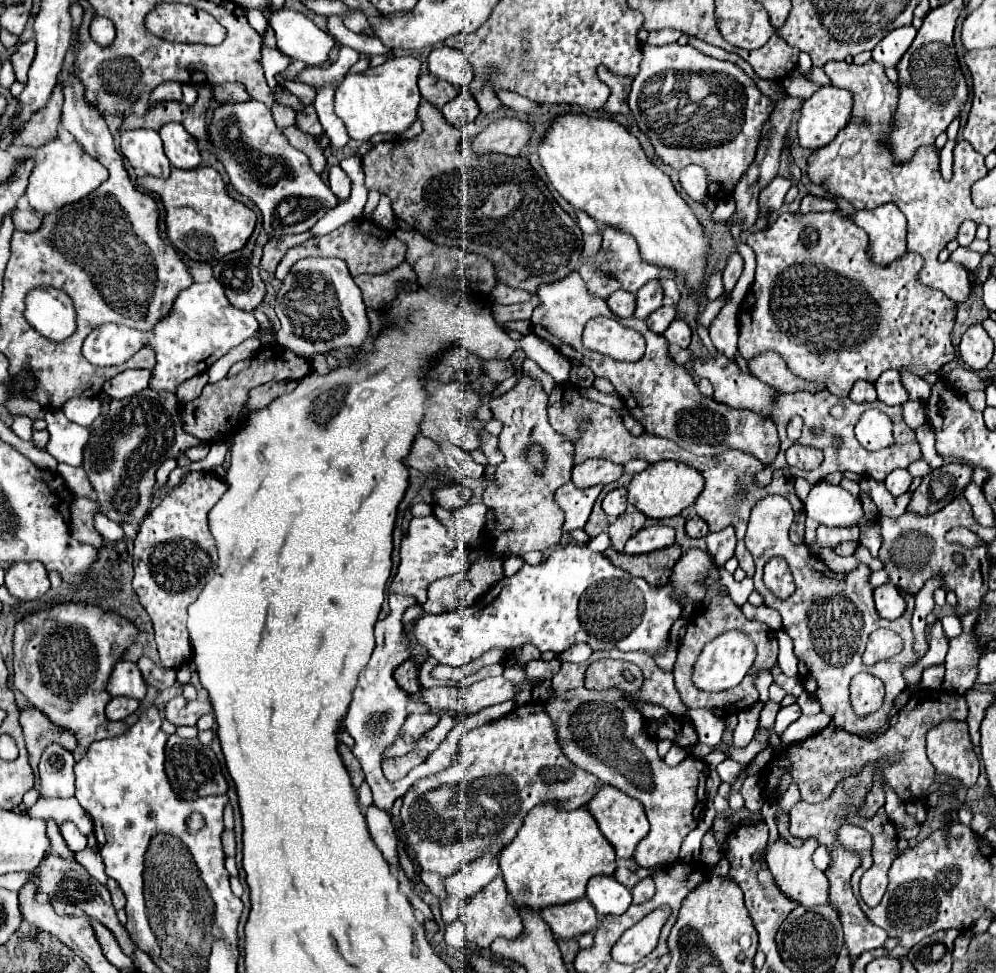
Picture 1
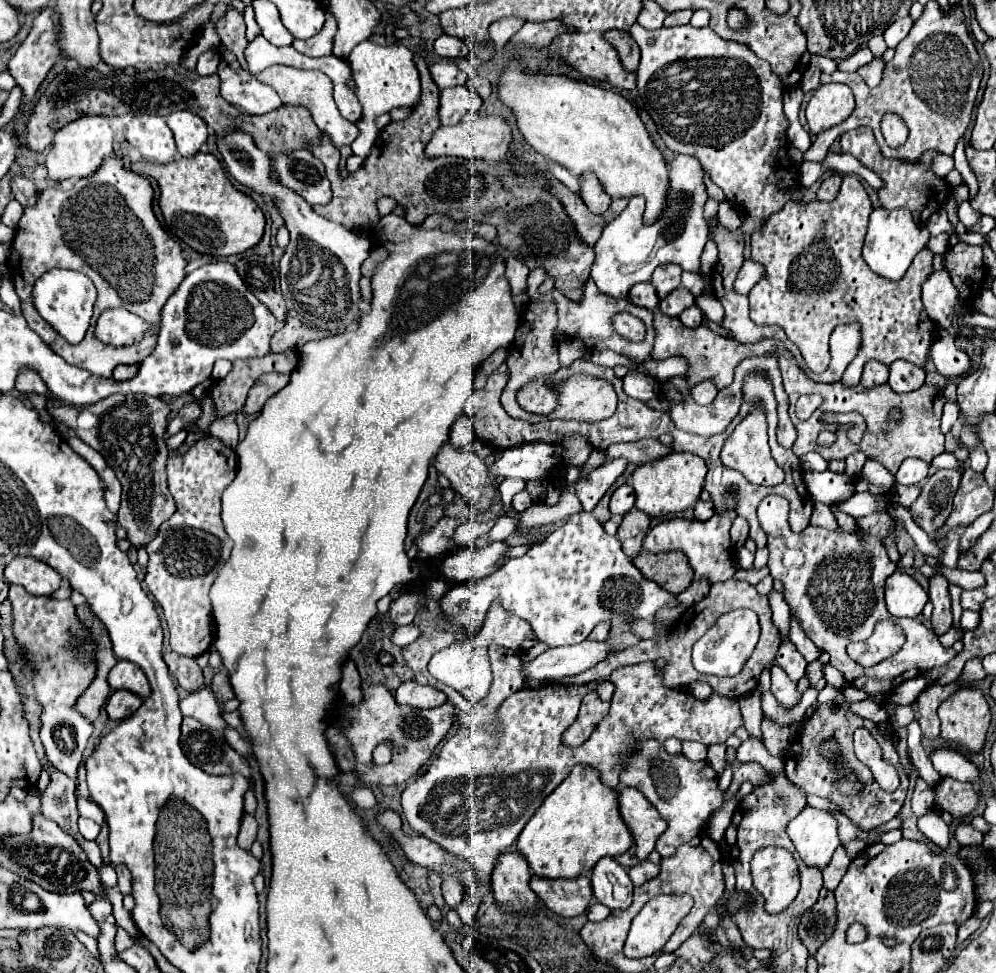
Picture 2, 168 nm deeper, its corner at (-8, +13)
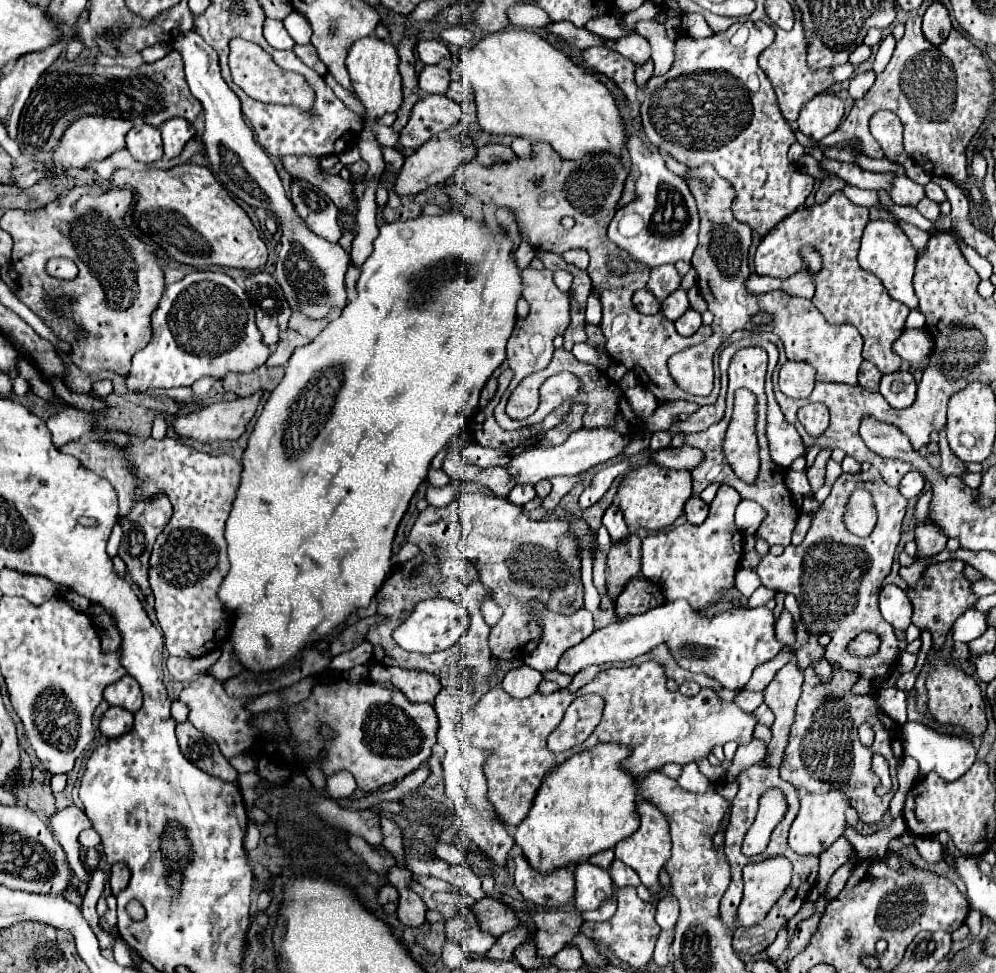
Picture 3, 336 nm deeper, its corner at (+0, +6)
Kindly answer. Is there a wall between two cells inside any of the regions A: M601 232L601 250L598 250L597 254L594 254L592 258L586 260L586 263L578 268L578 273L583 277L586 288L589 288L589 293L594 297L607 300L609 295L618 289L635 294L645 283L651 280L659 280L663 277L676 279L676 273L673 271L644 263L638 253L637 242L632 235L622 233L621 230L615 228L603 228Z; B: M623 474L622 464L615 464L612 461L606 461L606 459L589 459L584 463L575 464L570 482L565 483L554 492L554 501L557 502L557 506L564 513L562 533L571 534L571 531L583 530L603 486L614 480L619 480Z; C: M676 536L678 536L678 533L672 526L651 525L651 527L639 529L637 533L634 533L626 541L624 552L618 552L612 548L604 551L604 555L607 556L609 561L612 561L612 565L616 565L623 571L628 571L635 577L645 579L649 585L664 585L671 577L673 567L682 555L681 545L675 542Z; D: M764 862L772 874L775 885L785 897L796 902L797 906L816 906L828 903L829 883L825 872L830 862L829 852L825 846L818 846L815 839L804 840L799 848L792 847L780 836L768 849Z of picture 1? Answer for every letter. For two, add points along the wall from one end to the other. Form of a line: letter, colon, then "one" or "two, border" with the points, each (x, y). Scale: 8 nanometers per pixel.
A: one
B: two, border (570, 482), (581, 488), (596, 484), (602, 486)
C: two, border (674, 542), (662, 548), (636, 555), (629, 555), (624, 552)
D: two, border (817, 845), (811, 855), (811, 860), (823, 872)

